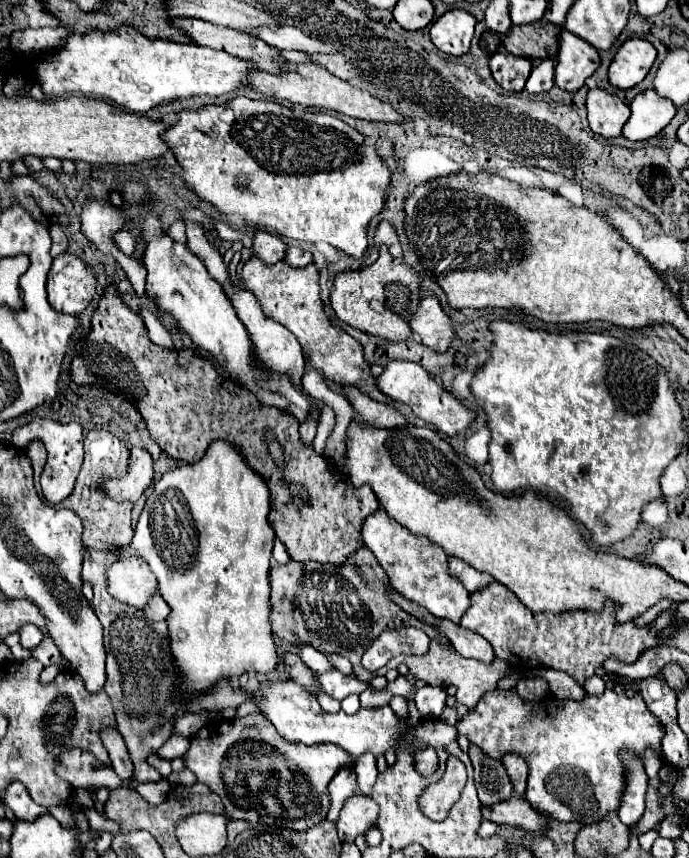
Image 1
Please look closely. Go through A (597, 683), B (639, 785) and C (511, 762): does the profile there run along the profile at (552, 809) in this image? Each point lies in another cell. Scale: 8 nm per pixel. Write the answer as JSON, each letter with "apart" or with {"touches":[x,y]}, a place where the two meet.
{"A":{"touches":[596,695]},"B":{"touches":[622,771]},"C":{"touches":[526,763]}}

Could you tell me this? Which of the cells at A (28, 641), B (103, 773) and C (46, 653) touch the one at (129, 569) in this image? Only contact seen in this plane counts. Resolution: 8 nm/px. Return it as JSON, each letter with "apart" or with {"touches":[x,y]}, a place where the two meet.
{"A":"apart","B":"apart","C":"apart"}

